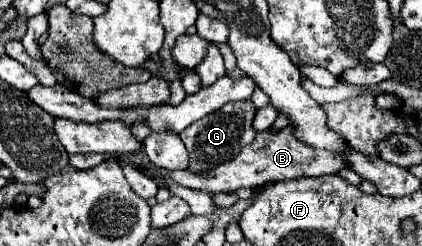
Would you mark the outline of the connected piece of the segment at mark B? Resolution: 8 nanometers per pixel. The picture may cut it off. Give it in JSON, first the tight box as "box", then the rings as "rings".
{"box":[168,127,344,193],"rings":[[[284,127],[280,133],[270,133],[262,131],[256,135],[256,139],[242,147],[242,151],[218,165],[216,169],[204,171],[204,173],[192,173],[190,169],[178,169],[178,171],[168,171],[168,179],[172,183],[184,185],[188,189],[196,191],[206,191],[206,193],[220,193],[220,191],[236,191],[240,187],[256,189],[272,181],[284,181],[284,179],[298,179],[298,177],[318,177],[318,175],[330,175],[338,173],[344,167],[340,157],[334,157],[332,153],[324,153],[320,149],[308,147],[304,143],[298,143],[294,135],[290,135],[290,127]]]}

